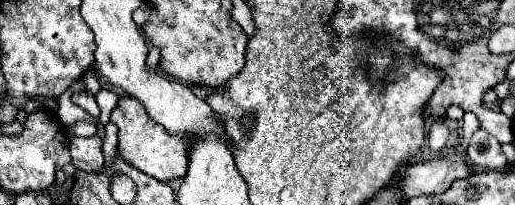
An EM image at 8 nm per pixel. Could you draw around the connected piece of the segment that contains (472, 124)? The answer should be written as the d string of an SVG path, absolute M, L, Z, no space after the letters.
M466 111L464 113L462 120L463 120L462 145L463 145L463 148L467 148L474 132L476 132L476 130L479 129L480 125L477 117L472 112L469 112L469 111Z

